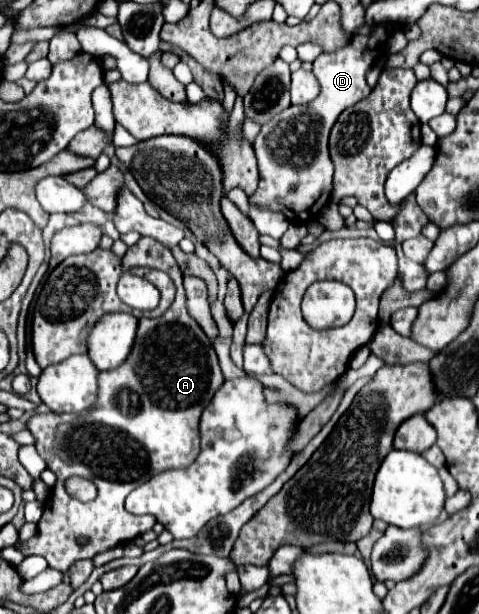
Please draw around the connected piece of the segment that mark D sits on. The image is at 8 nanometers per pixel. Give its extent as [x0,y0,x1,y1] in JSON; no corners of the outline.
[250,23,400,223]

